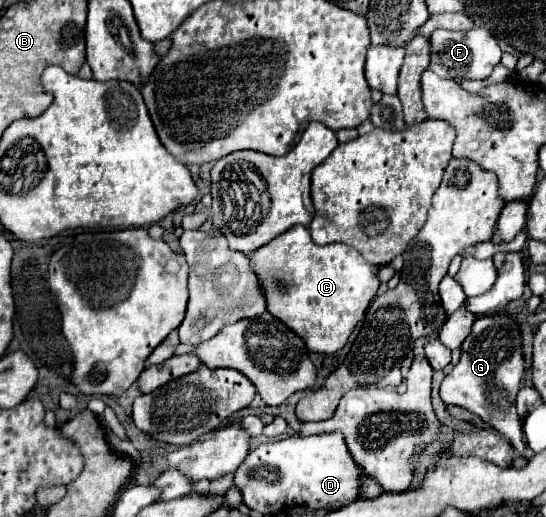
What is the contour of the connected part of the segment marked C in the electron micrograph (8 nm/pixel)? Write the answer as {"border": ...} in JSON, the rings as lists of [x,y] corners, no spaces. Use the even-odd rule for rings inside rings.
{"border":[[[306,226],[282,232],[248,258],[266,296],[266,310],[300,334],[310,352],[342,350],[380,286],[378,268],[366,262],[356,248],[342,242],[318,246]]]}

